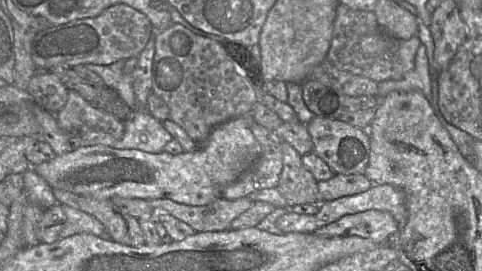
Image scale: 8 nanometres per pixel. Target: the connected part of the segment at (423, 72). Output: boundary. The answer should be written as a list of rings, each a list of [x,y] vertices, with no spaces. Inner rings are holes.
[[[421,43],[415,56],[415,66],[400,80],[383,80],[378,82],[377,97],[382,100],[392,91],[419,90],[431,103],[432,88],[429,61],[426,47]]]

